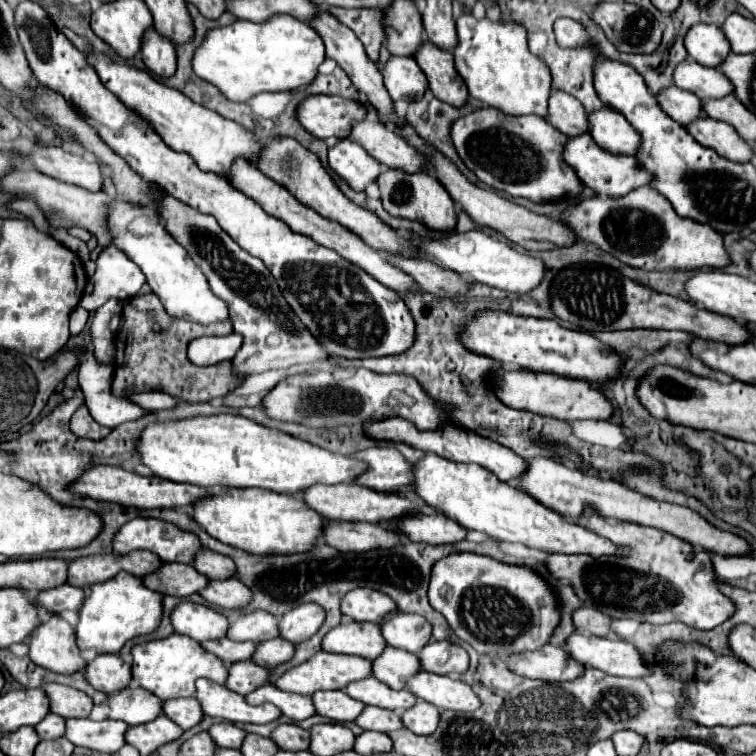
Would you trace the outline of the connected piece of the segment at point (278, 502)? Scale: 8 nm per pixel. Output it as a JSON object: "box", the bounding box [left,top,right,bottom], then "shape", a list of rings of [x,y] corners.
{"box":[194,489,326,555],"shape":[[[234,489],[226,495],[206,497],[194,505],[194,519],[218,541],[254,555],[310,551],[326,525],[326,519],[308,507],[302,497],[266,489]]]}

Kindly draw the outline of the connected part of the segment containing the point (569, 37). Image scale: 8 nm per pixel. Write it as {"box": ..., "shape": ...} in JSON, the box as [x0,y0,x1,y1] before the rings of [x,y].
{"box":[554,19,588,47],"shape":[[[558,19],[554,23],[554,35],[556,35],[556,43],[560,47],[584,47],[584,43],[588,43],[588,31],[584,31],[584,27],[574,21],[574,19]]]}

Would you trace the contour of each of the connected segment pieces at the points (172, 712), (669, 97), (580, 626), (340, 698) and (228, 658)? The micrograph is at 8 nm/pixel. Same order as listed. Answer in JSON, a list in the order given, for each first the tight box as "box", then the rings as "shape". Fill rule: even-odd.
[{"box":[164,697,204,731],"shape":[[[194,697],[164,701],[164,715],[178,723],[184,731],[198,725],[204,717],[204,713],[200,711],[200,703],[196,703]]]},{"box":[658,87,704,125],"shape":[[[668,87],[664,89],[660,95],[658,95],[658,103],[660,107],[674,119],[678,121],[680,125],[688,125],[690,121],[694,121],[696,117],[702,117],[704,115],[704,109],[702,109],[702,101],[692,95],[690,91],[684,91],[684,89],[678,89],[678,87]]]},{"box":[574,607,612,637],"shape":[[[582,607],[576,609],[574,615],[574,625],[580,633],[588,633],[588,635],[598,635],[598,637],[610,637],[612,635],[612,619],[592,607]]]},{"box":[312,691,366,723],"shape":[[[318,691],[314,693],[312,701],[316,705],[318,715],[324,715],[336,723],[354,721],[366,707],[364,703],[346,695],[344,691]]]},{"box":[202,637,256,665],"shape":[[[228,637],[216,639],[216,641],[206,641],[206,643],[202,643],[202,647],[208,653],[218,655],[228,665],[238,663],[238,661],[248,661],[248,659],[252,659],[252,651],[256,651],[256,643],[252,643],[252,641],[238,643],[238,641],[232,641]]]}]

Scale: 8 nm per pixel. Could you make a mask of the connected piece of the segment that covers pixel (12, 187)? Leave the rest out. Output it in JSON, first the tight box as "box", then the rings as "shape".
{"box":[2,169,112,247],"shape":[[[16,169],[12,175],[4,177],[2,185],[4,185],[4,191],[32,197],[42,207],[42,211],[46,213],[48,221],[54,227],[82,227],[82,229],[90,231],[92,235],[96,235],[96,239],[100,241],[102,247],[112,243],[112,235],[108,235],[108,223],[106,223],[108,203],[112,203],[112,197],[108,193],[104,193],[104,191],[92,193],[92,191],[86,191],[82,187],[56,181],[48,175],[42,175],[36,169]]]}

